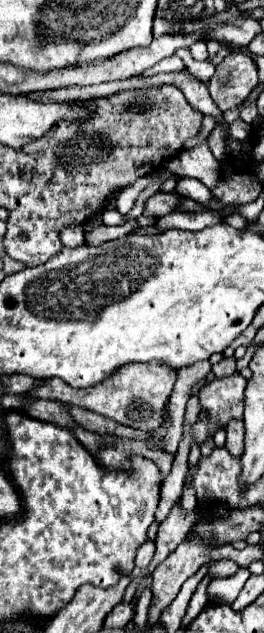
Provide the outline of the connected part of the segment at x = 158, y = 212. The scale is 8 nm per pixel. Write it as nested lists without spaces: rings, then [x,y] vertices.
[[[158,192],[158,194],[154,194],[152,198],[146,200],[146,204],[144,204],[144,216],[158,216],[158,218],[162,218],[162,216],[170,214],[180,200],[184,200],[184,198],[176,196],[176,194]]]

